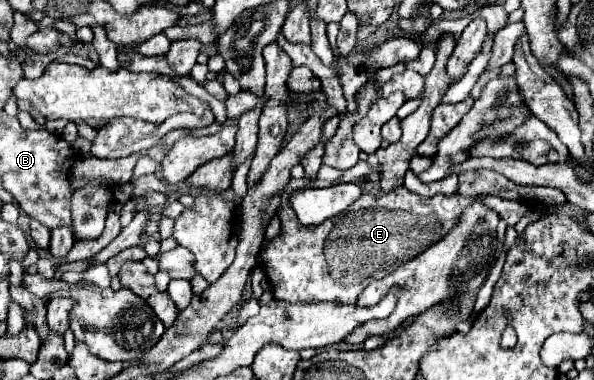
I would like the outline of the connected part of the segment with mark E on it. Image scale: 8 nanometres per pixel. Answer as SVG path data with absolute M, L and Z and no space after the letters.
M358 162L354 168L346 170L346 182L354 182L360 184L364 194L358 202L354 202L354 206L350 206L350 210L344 210L342 214L324 220L318 226L302 226L290 206L290 194L292 188L296 186L294 182L290 182L284 190L282 190L282 202L278 208L278 216L280 216L280 234L272 240L264 240L262 242L262 250L260 250L260 266L266 274L266 278L272 284L272 292L276 300L284 300L284 302L334 302L334 304L354 304L358 294L376 278L384 278L386 274L390 274L392 270L396 270L398 266L402 266L404 262L408 262L410 258L416 258L422 250L426 250L426 246L432 246L434 242L438 242L438 238L442 238L444 234L448 234L454 228L454 222L460 220L460 216L464 214L464 210L468 206L472 206L474 202L484 204L488 210L494 210L502 220L506 220L506 224L518 224L520 218L530 216L536 210L536 204L532 202L522 202L522 200L504 200L498 196L462 196L462 194L452 194L452 196L444 196L438 194L434 198L422 198L418 194L408 192L404 186L396 188L394 192L380 196L378 194L378 184L380 184L380 176L378 172L370 172L366 162Z

